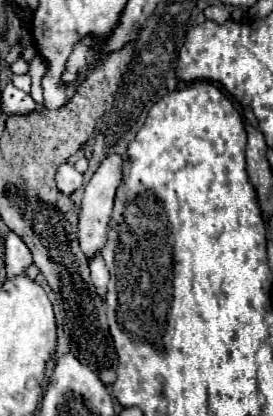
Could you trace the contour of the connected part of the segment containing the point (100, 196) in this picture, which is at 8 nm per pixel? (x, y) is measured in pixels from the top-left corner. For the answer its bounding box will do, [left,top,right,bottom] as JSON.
[78,154,124,258]

